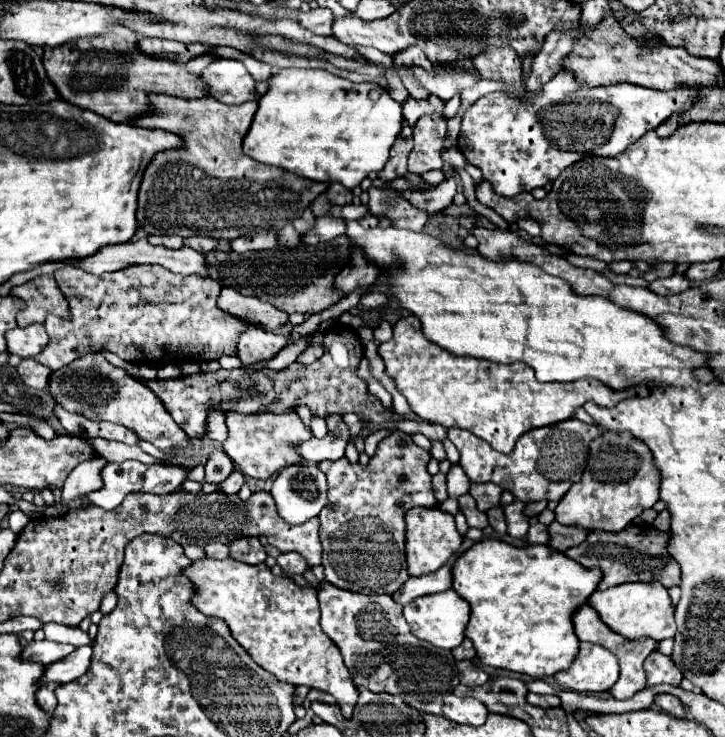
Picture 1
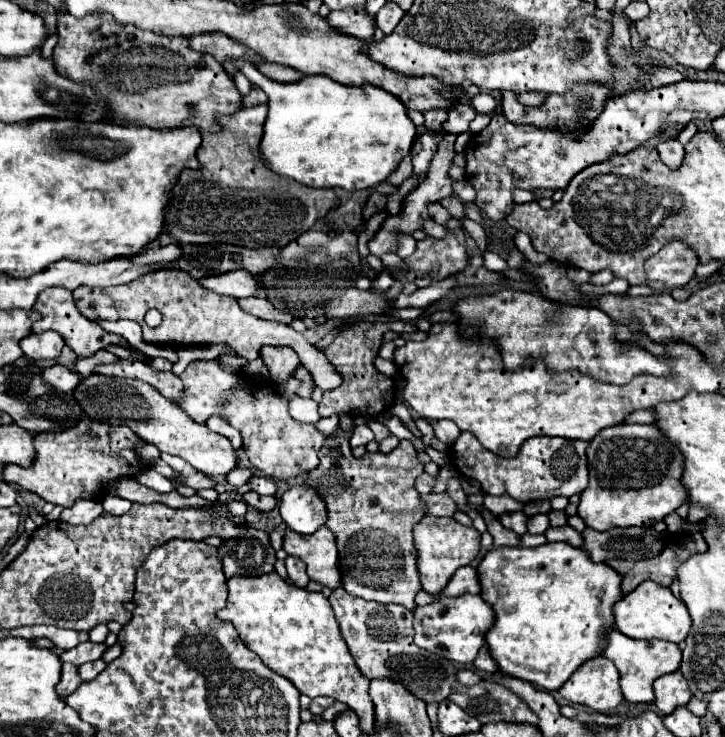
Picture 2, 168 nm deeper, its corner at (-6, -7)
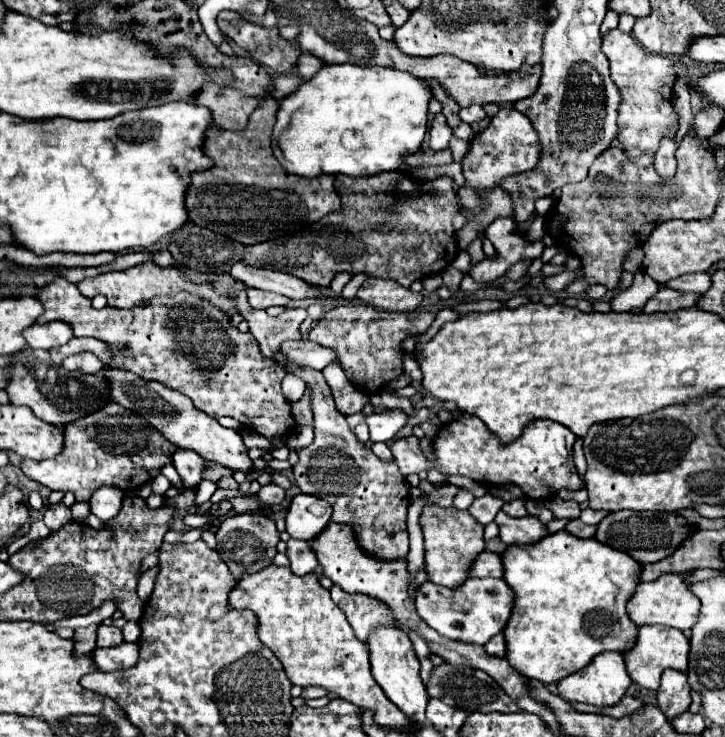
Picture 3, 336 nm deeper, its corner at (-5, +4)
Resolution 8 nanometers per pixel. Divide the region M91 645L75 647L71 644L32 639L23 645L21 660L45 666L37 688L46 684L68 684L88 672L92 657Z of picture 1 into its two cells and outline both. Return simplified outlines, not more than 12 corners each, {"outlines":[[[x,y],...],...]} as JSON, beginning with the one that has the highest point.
{"outlines":[[[32,639],[21,660],[44,666],[72,653],[74,645]],[[91,645],[45,666],[37,688],[68,684],[88,672]]]}

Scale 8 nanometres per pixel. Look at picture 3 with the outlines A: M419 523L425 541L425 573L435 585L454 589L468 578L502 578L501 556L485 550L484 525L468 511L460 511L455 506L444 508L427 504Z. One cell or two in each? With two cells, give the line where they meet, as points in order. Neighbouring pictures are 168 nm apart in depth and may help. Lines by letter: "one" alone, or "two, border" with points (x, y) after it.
A: two, border (484, 550), (469, 565), (468, 577)

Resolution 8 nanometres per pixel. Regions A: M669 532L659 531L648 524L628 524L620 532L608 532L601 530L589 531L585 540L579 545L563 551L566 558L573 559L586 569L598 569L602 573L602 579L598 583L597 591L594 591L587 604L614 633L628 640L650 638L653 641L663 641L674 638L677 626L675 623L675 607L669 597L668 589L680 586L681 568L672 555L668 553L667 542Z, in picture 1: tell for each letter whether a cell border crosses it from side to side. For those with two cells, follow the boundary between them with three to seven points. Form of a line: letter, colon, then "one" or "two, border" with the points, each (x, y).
A: two, border (597, 590), (603, 590), (623, 582), (634, 581), (660, 583), (666, 590)

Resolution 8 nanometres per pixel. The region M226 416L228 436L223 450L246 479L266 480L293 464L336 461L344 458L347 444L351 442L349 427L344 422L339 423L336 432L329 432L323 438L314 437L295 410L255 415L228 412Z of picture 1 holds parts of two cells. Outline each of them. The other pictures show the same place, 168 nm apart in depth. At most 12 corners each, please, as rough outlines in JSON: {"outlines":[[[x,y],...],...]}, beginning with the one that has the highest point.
{"outlines":[[[295,410],[228,412],[223,450],[246,479],[302,463]],[[349,427],[291,444],[302,463],[344,458]]]}

